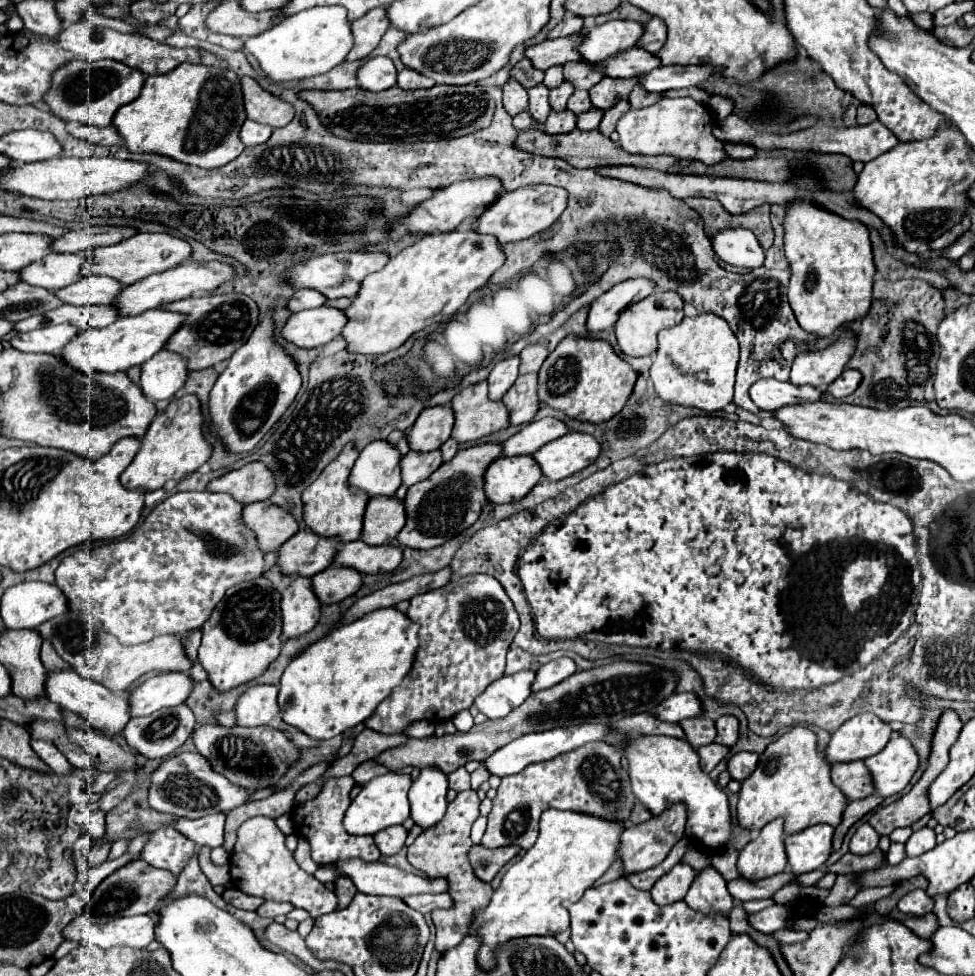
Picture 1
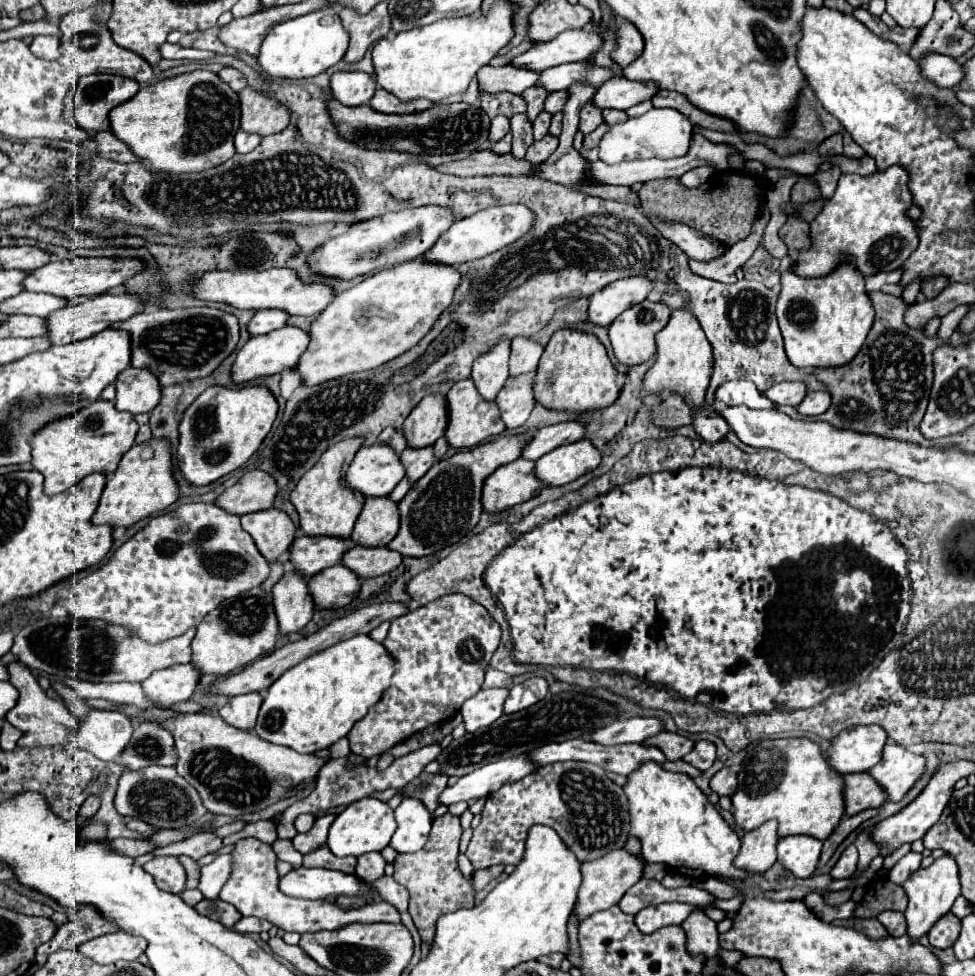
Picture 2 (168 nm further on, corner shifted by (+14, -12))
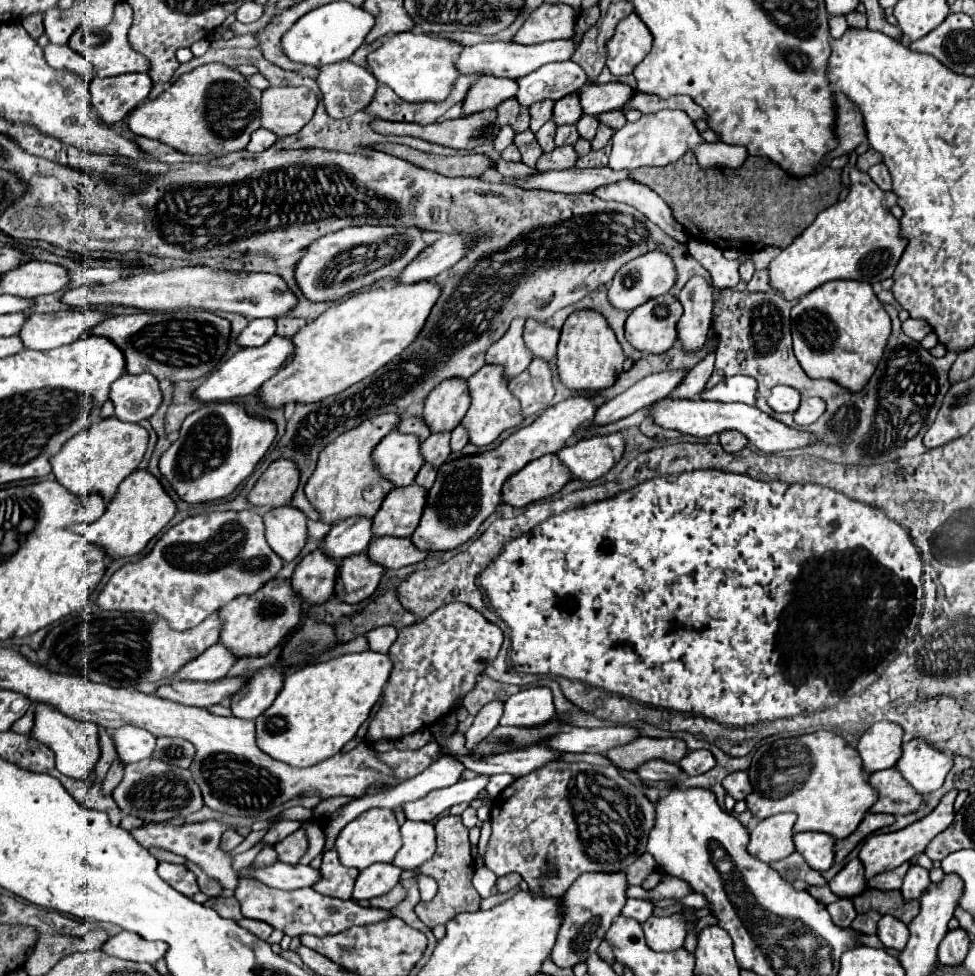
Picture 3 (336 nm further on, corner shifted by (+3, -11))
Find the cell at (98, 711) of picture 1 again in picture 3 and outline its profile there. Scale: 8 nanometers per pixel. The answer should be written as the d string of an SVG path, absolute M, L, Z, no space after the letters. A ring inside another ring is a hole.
M128 724L128 728L118 728L114 732L114 744L118 750L118 758L128 764L150 758L156 748L156 738L148 730L132 728Z

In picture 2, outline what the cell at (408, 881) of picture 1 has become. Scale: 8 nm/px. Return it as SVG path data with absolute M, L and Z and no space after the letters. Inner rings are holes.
M293 869L281 877L281 891L299 899L327 899L327 897L363 897L377 901L379 893L373 885L365 883L357 875L349 875L333 869Z

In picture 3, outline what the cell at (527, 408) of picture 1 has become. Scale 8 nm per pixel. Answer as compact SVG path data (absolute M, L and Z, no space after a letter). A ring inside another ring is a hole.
M534 358L520 376L510 380L510 390L520 400L524 416L534 416L548 408L550 400L554 398L552 372L548 362Z

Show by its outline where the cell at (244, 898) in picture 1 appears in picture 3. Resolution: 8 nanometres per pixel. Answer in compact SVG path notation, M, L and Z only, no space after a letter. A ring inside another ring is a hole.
M208 898L204 902L204 906L216 910L222 918L230 918L230 920L242 920L242 912L240 912L240 904L236 898Z

